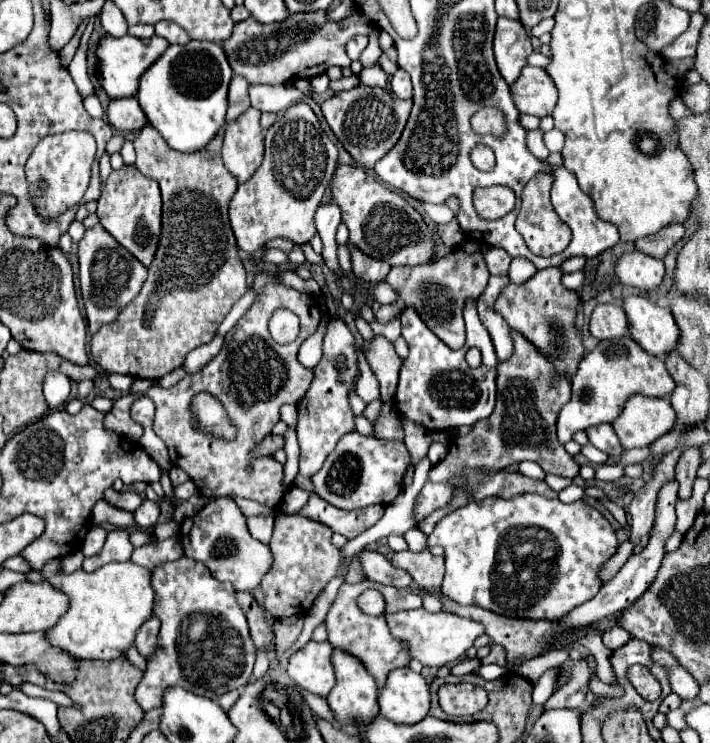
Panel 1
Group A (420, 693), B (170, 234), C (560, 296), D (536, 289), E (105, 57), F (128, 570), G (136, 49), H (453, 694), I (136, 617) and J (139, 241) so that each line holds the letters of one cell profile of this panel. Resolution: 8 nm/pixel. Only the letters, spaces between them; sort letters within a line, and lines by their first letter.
A
B
C D
E G
F I
H
J

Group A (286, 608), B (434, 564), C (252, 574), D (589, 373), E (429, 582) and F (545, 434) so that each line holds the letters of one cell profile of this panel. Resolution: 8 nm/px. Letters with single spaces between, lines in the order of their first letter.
A
B E
C
D
F

